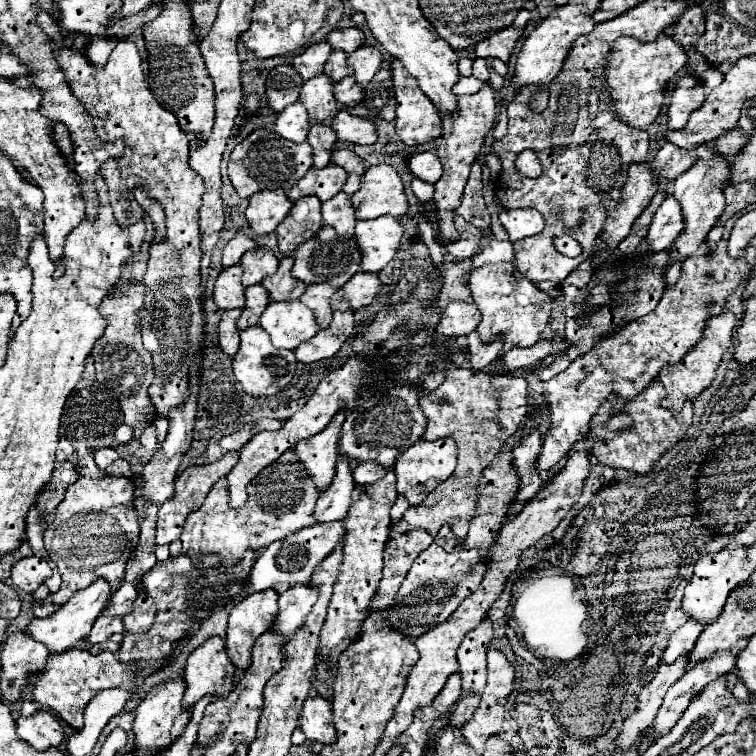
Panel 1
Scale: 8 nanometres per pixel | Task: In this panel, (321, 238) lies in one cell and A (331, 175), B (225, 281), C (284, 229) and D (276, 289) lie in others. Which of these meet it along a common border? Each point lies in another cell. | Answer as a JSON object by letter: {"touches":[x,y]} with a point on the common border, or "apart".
{"A":"apart","B":"apart","C":{"touches":[307,239]},"D":{"touches":[292,273]}}

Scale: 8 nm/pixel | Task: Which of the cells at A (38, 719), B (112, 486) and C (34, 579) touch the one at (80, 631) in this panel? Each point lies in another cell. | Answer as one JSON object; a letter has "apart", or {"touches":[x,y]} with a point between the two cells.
{"A":"apart","B":{"touches":[87,586]},"C":"apart"}

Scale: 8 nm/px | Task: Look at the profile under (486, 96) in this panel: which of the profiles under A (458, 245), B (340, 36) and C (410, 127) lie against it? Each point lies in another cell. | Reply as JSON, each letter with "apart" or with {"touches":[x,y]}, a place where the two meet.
{"A":{"touches":[455,229]},"B":"apart","C":{"touches":[442,125]}}

